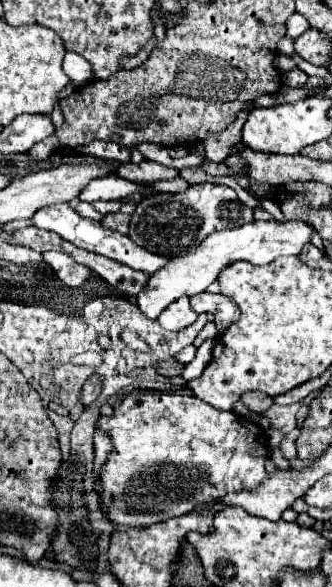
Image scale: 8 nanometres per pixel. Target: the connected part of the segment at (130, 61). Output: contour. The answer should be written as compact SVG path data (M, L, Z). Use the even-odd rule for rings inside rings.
M146 45L136 56L130 56L130 58L123 58L120 60L120 65L125 70L131 70L133 68L136 68L140 66L149 56L151 46Z

